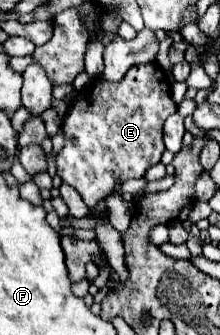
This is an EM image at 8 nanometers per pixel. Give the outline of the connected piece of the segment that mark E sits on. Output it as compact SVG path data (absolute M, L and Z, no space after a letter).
M158 63L134 65L118 83L96 79L92 89L74 99L64 117L66 145L56 157L58 175L80 193L88 209L94 209L112 191L112 175L120 181L140 179L148 167L160 161L166 149L162 127L174 113L176 103L170 97L166 73Z

